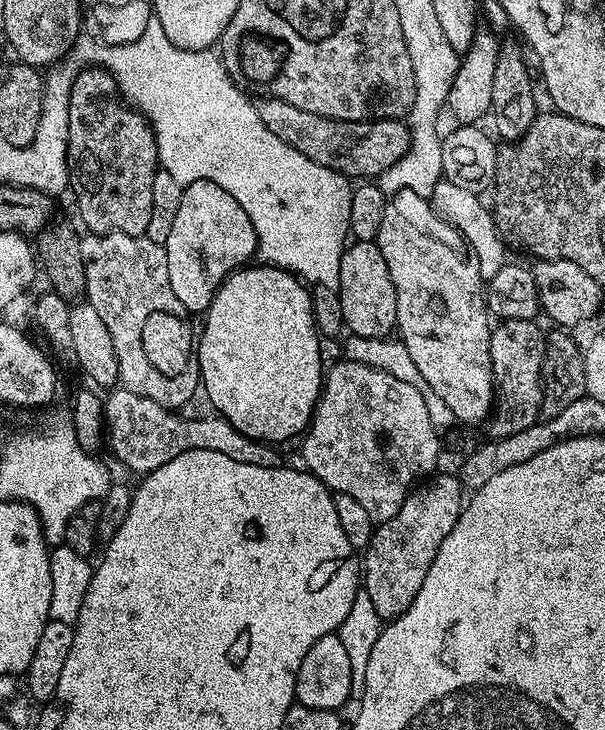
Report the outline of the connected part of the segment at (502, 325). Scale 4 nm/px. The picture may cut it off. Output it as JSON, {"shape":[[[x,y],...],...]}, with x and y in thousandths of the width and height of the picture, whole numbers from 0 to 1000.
{"shape":[[[826,438],[810,463],[810,501],[817,527],[817,563],[805,577],[807,597],[836,600],[883,584],[894,574],[896,529],[893,508],[899,489],[901,456],[886,438]]]}

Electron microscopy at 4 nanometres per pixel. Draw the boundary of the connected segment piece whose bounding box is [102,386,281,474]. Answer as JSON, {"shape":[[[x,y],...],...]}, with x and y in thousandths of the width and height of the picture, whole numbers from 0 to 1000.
{"shape":[[[203,529],[187,530],[170,544],[169,552],[175,608],[218,647],[243,649],[261,644],[274,638],[281,627],[294,627],[294,622],[307,616],[360,616],[360,622],[374,622],[374,627],[387,627],[387,633],[400,633],[407,638],[455,641],[464,634],[461,622],[455,619],[458,615],[448,607],[417,603],[362,568],[345,567],[332,575],[302,575],[289,563],[248,545],[212,537]]]}

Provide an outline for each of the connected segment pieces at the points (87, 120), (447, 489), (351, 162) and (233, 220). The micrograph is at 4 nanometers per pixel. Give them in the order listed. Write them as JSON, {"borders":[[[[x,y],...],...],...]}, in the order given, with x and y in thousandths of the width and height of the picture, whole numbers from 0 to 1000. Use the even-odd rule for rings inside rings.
{"borders":[[[[142,90],[126,100],[119,110],[116,123],[116,145],[112,147],[112,256],[117,266],[126,267],[126,285],[132,289],[132,301],[145,311],[144,316],[152,321],[170,321],[175,318],[200,318],[217,323],[236,323],[248,310],[248,288],[255,282],[255,266],[248,266],[248,255],[255,255],[255,238],[261,234],[258,216],[258,190],[251,182],[251,171],[233,153],[213,145],[198,122],[192,119],[192,110],[172,93],[164,90]]],[[[752,651],[719,652],[701,660],[709,663],[696,662],[676,673],[651,710],[620,719],[615,740],[600,752],[598,805],[612,814],[612,825],[618,825],[630,851],[656,849],[684,825],[691,808],[698,808],[698,797],[704,797],[724,748],[731,748],[737,732],[750,726],[750,715],[760,708],[770,674],[759,656]]],[[[455,134],[421,138],[426,162],[440,178],[460,184],[473,200],[486,200],[493,211],[506,211],[512,222],[539,227],[577,244],[626,244],[678,200],[679,181],[666,163],[658,164],[554,164],[532,156],[512,156]]],[[[337,247],[304,253],[294,295],[269,336],[281,397],[288,397],[288,408],[307,419],[312,430],[340,429],[364,390],[392,368],[403,367],[415,358],[410,355],[426,345],[420,310],[407,288],[400,288],[374,260]]]]}

